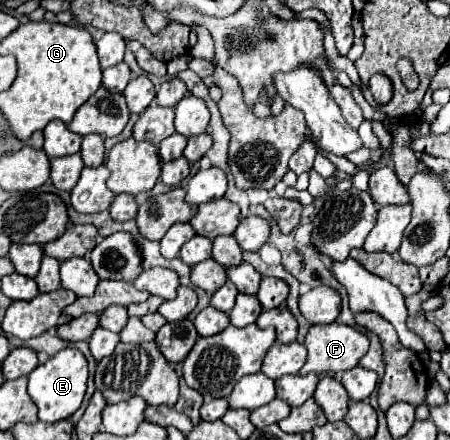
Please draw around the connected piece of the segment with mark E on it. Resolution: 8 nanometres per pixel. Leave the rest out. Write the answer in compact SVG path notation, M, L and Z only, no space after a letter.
M63 348L45 364L39 364L29 374L29 396L39 408L39 420L55 422L69 418L83 402L87 390L87 360L77 348Z

